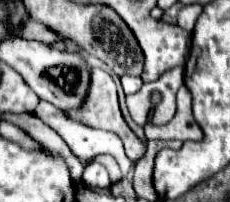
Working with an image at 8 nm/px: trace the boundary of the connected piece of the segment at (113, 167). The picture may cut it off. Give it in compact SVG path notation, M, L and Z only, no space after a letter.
M109 154L98 155L95 158L89 160L88 164L91 164L93 162L99 162L106 168L112 183L115 183L122 178L119 165L112 155Z

